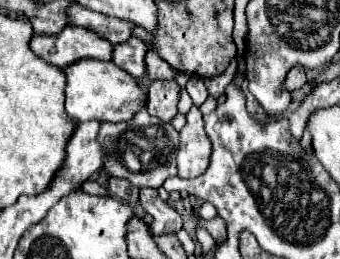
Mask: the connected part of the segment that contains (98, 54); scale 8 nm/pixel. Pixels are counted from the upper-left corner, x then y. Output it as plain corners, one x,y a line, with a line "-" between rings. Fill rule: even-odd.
66,26
60,34
54,36
34,34
30,40
30,48
36,56
58,68
64,68
66,64
82,58
110,60
112,56
112,46
106,40
78,26

